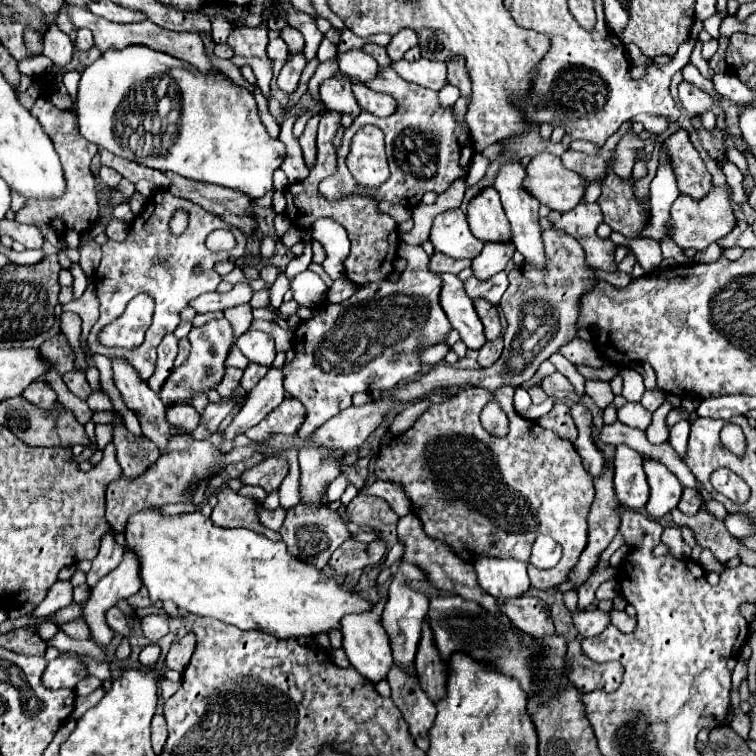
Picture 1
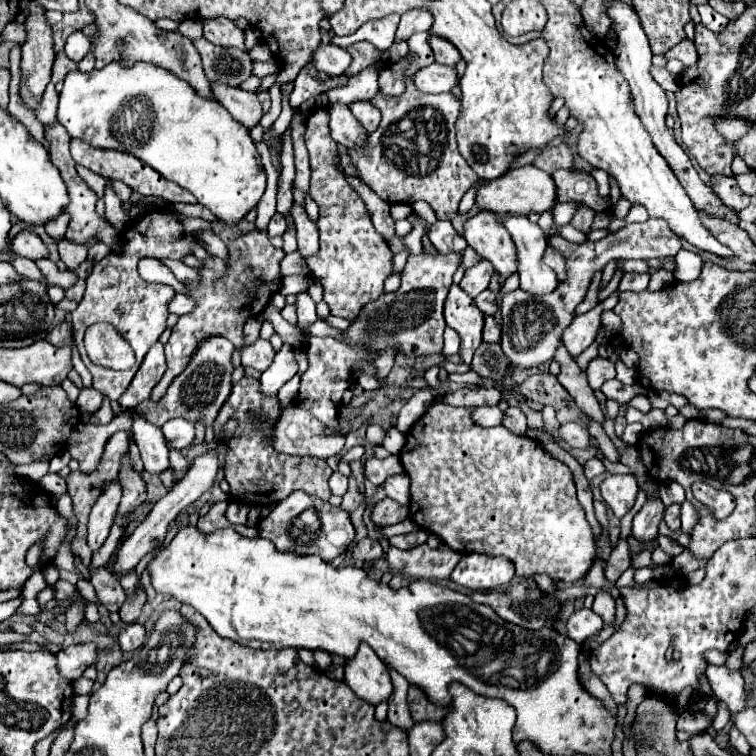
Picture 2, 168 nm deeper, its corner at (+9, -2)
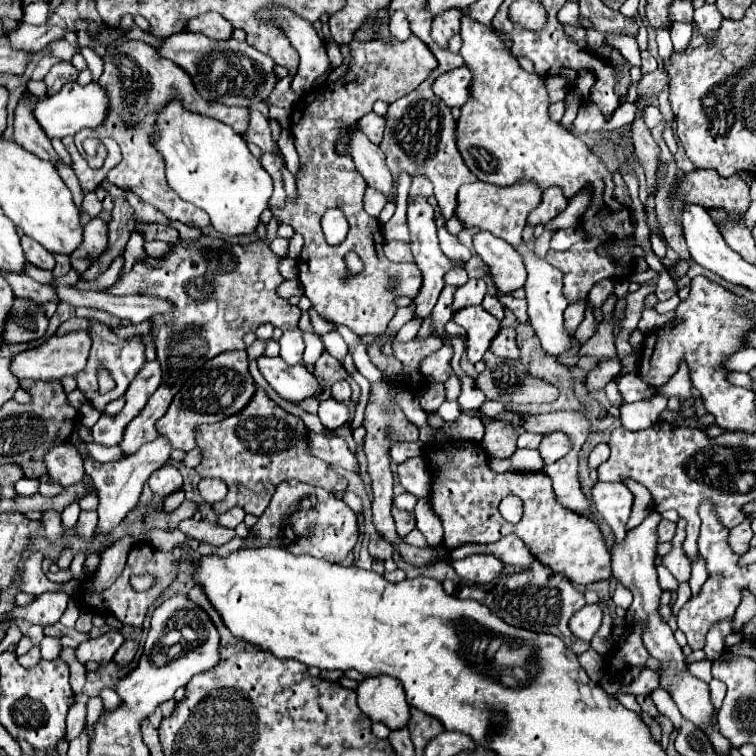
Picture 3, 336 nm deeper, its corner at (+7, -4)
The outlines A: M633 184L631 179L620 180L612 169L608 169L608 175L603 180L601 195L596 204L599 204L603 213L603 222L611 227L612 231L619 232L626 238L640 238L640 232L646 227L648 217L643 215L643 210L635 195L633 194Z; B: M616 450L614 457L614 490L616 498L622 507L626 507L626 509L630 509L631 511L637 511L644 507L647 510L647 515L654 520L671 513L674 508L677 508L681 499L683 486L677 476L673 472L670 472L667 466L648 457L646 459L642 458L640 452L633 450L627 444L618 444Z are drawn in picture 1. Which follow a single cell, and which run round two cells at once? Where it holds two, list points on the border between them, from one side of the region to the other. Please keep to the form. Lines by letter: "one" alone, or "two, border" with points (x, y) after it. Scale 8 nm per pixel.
A: one
B: two, border (644, 459), (642, 467), (649, 486), (648, 498), (644, 507)

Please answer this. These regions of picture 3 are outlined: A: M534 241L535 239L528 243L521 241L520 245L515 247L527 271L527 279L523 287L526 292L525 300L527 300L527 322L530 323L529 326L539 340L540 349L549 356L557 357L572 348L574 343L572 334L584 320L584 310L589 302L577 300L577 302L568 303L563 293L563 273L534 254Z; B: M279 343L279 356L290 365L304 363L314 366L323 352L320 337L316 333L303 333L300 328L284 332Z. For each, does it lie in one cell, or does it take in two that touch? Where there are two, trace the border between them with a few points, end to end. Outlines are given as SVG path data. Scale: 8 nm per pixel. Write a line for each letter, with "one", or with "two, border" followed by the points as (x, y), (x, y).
A: two, border (569, 303), (565, 307), (563, 320), (564, 325), (572, 333)
B: two, border (303, 333), (304, 349), (302, 352), (302, 362)

